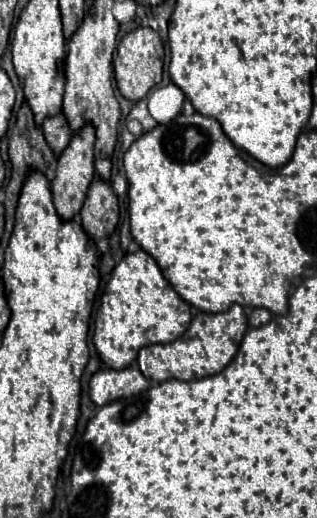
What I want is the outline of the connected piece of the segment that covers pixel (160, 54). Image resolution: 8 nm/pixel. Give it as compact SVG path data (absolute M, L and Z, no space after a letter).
M140 26L140 28L128 32L120 40L118 56L114 60L114 74L116 74L116 84L118 84L120 94L132 102L142 100L152 86L160 84L162 66L164 66L164 46L162 46L158 32L154 32L148 26Z

